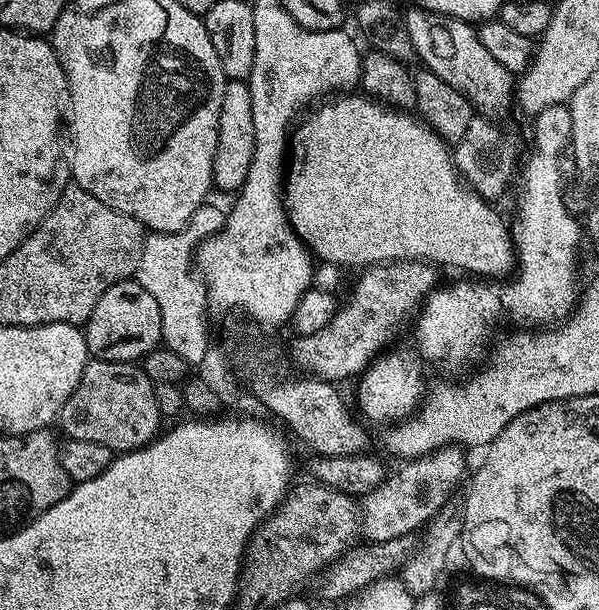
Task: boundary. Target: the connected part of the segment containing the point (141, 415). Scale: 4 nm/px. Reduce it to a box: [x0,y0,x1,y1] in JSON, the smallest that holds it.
[57,359,161,453]

